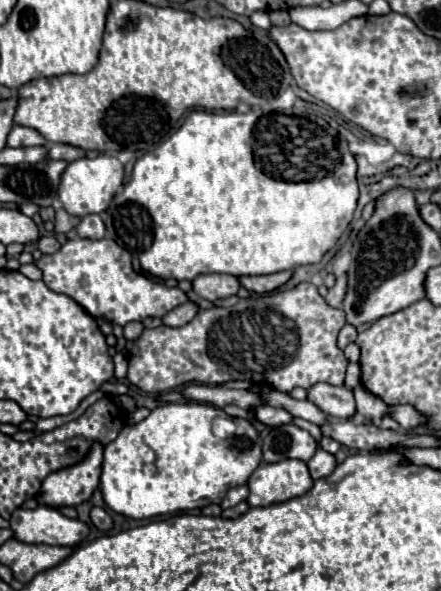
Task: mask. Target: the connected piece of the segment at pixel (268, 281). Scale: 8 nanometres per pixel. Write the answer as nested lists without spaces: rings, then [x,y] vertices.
[[[285,270],[285,272],[275,272],[275,274],[267,274],[267,276],[241,276],[241,284],[257,294],[269,294],[273,290],[277,290],[279,286],[283,286],[285,282],[289,282],[289,278],[293,276],[293,270]]]

